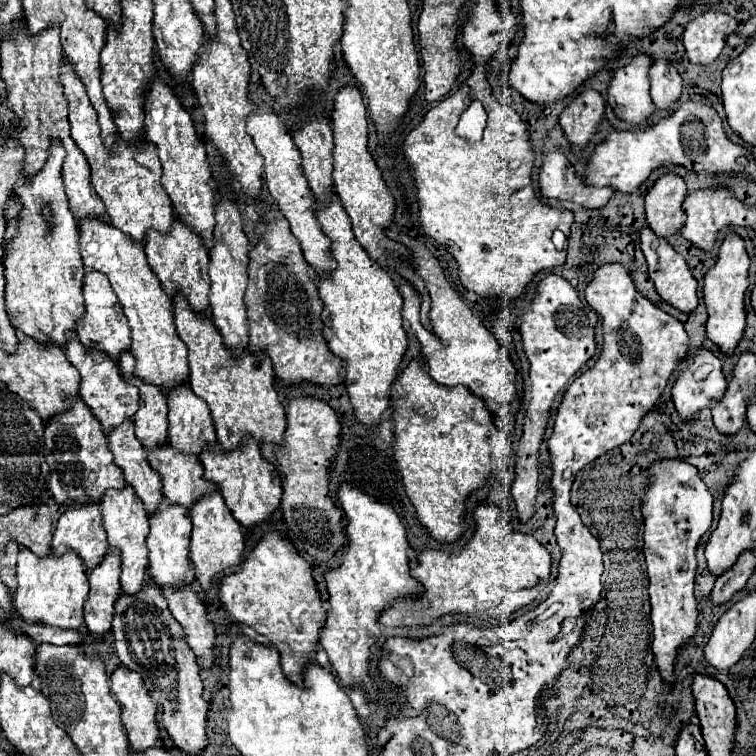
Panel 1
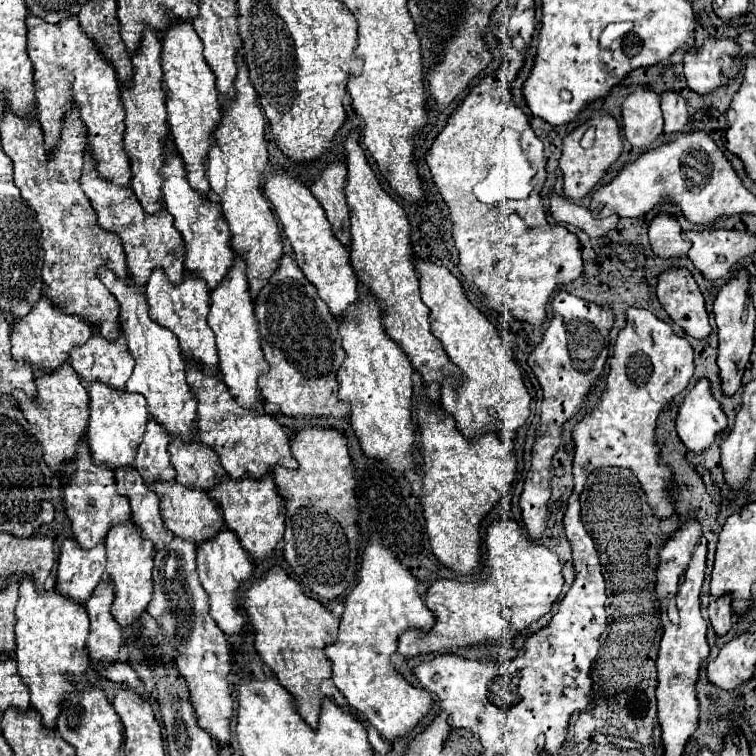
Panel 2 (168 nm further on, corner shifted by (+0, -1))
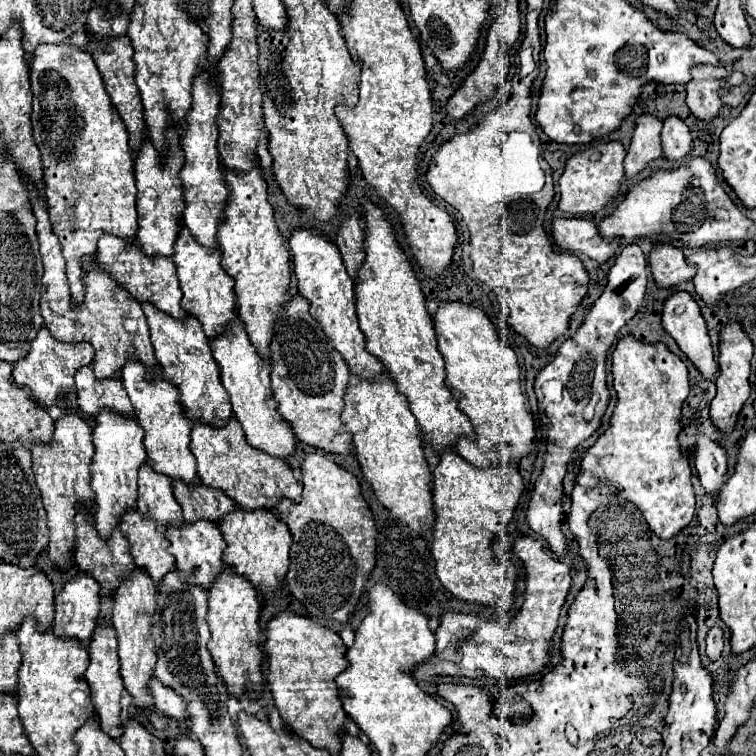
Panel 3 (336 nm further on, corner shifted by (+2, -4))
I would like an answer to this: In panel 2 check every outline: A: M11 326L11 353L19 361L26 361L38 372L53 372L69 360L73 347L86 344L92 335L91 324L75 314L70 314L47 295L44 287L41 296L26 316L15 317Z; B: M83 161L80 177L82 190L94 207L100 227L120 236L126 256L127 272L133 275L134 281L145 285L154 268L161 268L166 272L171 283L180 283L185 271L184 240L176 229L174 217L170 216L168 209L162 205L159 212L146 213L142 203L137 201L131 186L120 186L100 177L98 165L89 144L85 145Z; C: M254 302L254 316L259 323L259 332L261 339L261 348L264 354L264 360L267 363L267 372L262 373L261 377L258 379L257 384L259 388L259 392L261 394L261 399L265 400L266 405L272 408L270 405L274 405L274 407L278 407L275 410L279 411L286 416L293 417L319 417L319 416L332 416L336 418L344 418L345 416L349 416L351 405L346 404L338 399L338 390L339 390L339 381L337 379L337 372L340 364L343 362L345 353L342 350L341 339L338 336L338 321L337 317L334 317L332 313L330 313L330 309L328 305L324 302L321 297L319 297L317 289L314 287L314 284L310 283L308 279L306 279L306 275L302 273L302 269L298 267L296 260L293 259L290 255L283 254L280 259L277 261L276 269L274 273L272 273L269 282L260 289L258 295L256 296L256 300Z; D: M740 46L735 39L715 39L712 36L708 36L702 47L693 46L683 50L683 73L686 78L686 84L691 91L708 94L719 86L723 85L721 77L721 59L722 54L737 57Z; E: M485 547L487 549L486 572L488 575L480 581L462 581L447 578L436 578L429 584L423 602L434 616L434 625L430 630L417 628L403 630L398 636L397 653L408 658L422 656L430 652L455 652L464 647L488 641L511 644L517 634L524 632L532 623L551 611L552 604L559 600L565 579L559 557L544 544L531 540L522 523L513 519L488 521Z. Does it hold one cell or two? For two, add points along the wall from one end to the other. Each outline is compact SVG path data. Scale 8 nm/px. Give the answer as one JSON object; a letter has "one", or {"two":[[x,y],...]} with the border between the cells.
{"A":"one","B":"one","C":"one","D":"one","E":"one"}

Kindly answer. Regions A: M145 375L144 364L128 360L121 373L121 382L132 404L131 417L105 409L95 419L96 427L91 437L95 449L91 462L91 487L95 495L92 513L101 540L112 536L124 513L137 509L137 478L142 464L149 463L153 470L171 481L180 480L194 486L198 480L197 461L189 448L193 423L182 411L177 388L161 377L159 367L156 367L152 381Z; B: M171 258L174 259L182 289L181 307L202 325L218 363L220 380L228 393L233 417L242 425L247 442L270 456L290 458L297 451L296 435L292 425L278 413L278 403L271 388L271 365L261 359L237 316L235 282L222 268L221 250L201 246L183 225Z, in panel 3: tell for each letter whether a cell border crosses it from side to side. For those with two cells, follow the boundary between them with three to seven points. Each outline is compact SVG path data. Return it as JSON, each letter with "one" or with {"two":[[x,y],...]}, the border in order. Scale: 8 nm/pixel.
{"A":{"two":[[132,414],[136,416],[143,430],[142,443],[147,462]]},"B":{"two":[[236,315],[223,332],[209,341]]}}

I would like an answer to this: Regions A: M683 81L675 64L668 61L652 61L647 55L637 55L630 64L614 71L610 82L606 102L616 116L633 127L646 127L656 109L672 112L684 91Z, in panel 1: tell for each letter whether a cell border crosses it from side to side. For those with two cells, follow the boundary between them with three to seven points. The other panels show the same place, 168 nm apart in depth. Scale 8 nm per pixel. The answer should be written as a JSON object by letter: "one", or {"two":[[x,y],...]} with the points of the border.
{"A":{"two":[[653,61],[648,71],[649,94],[651,101],[657,108]]}}

